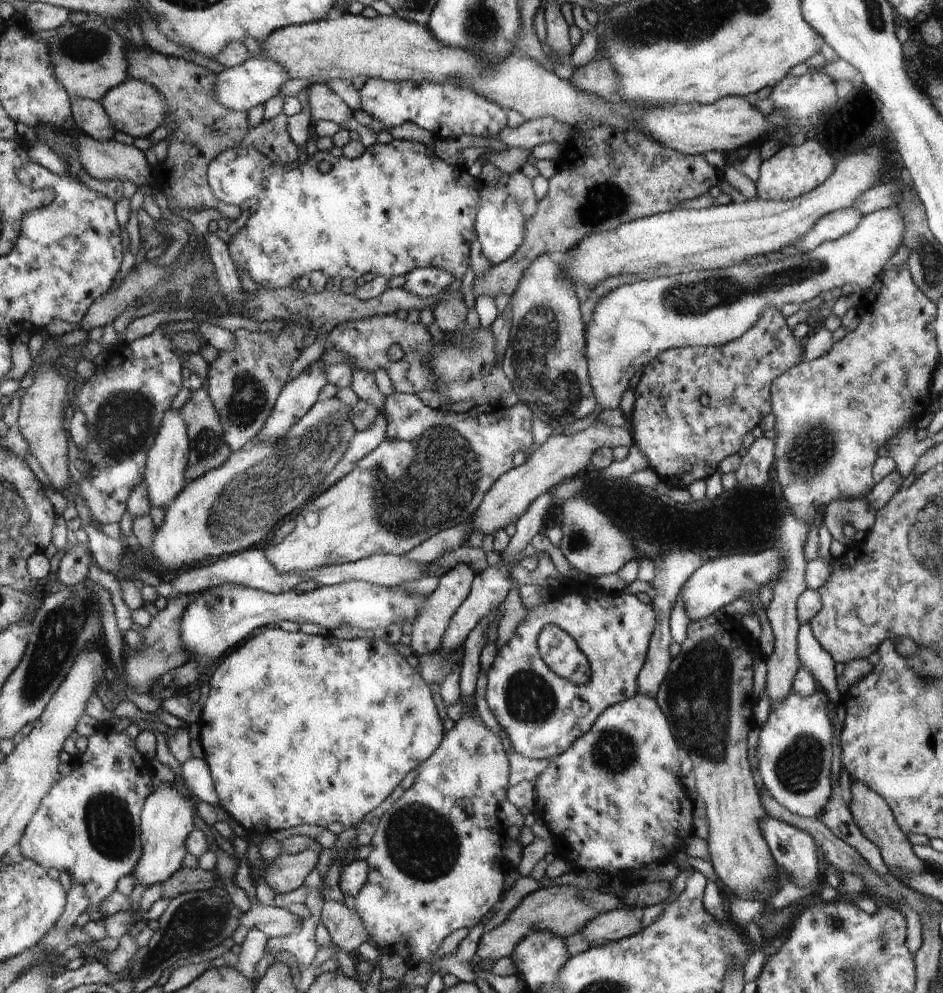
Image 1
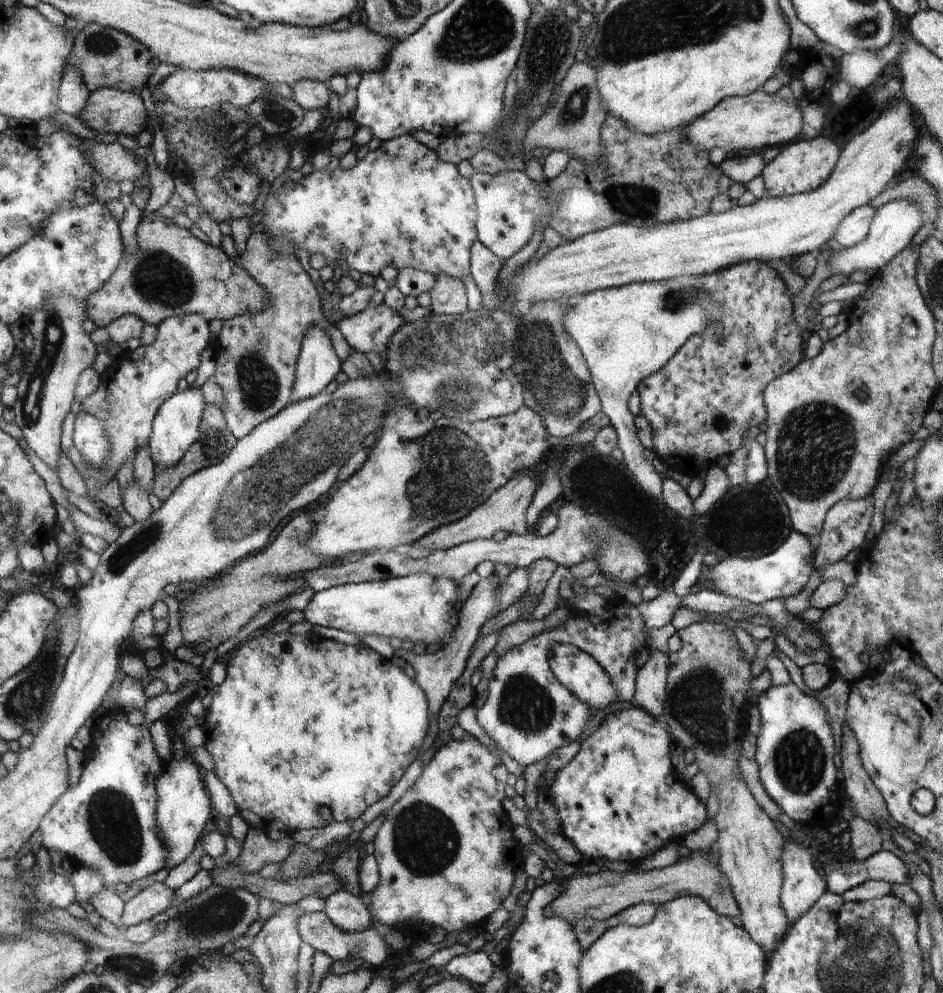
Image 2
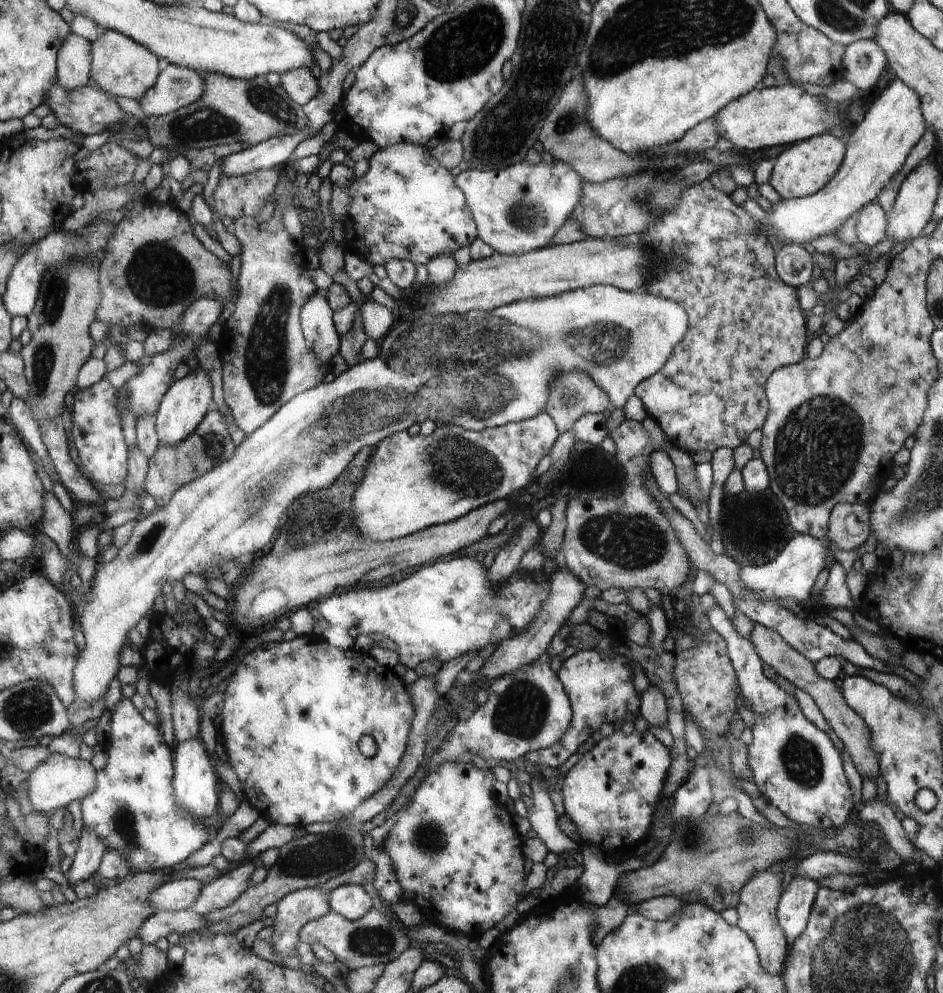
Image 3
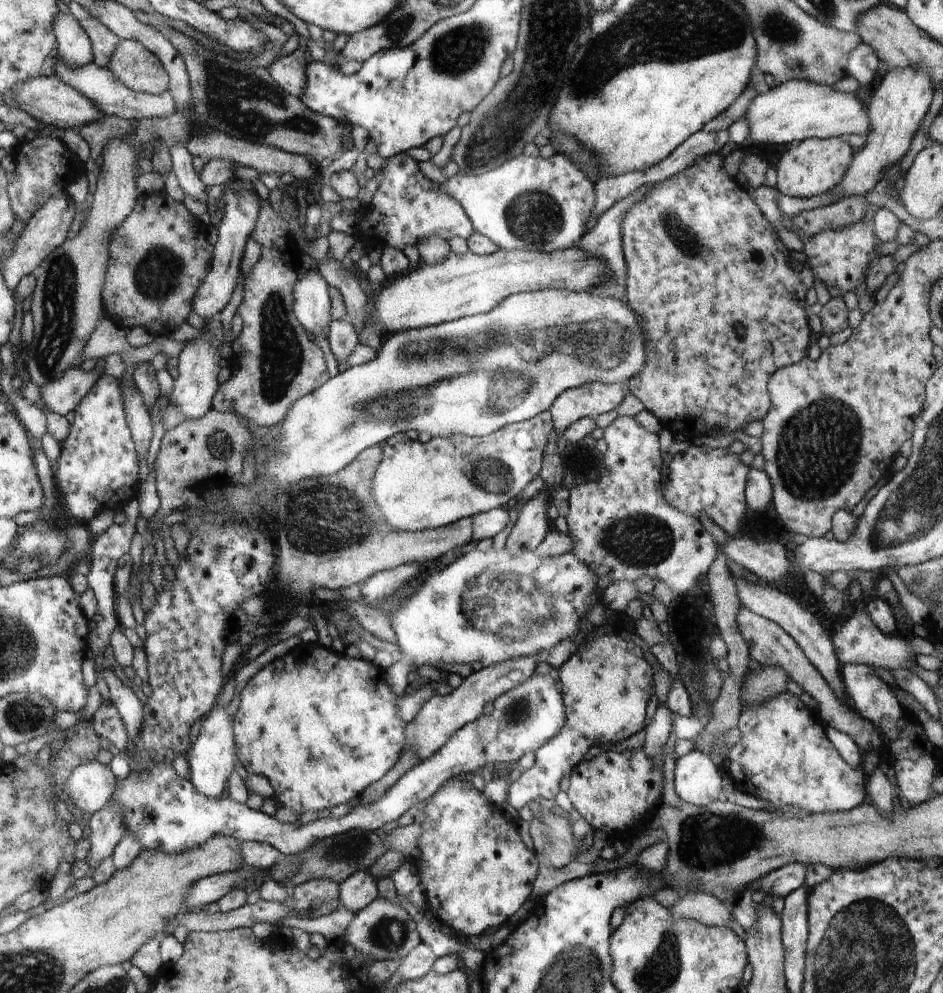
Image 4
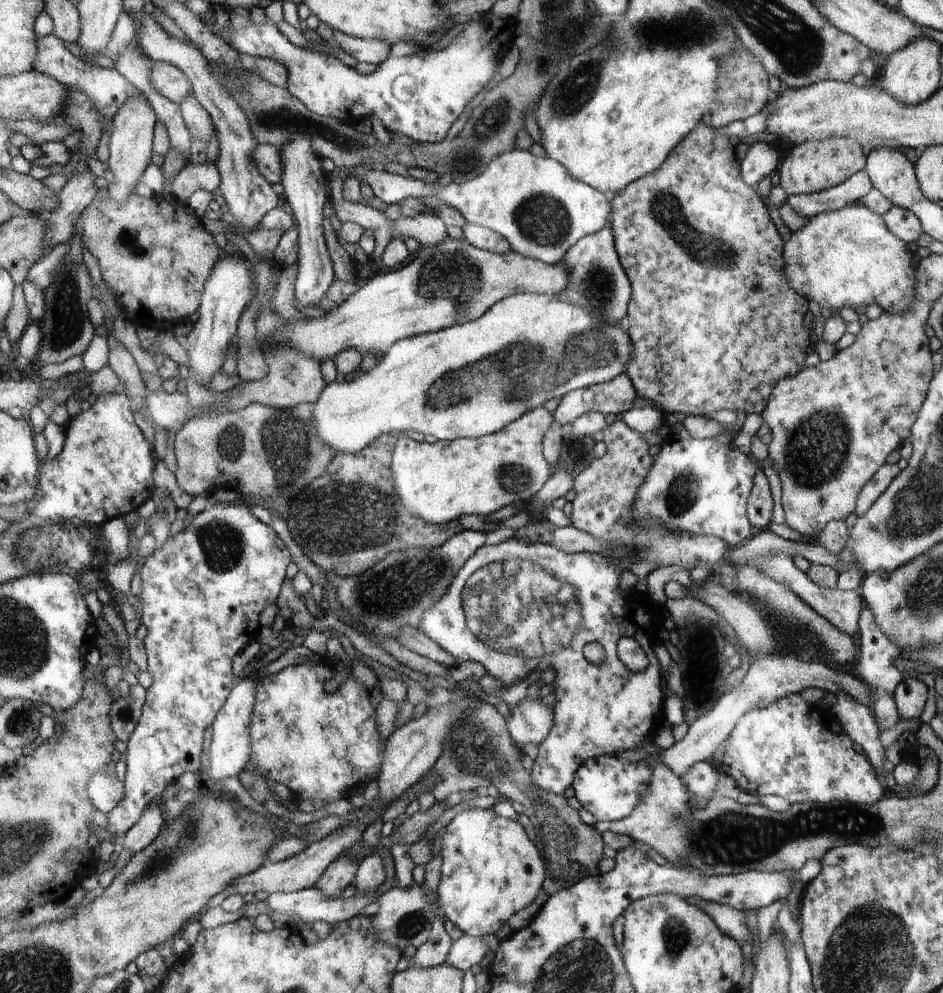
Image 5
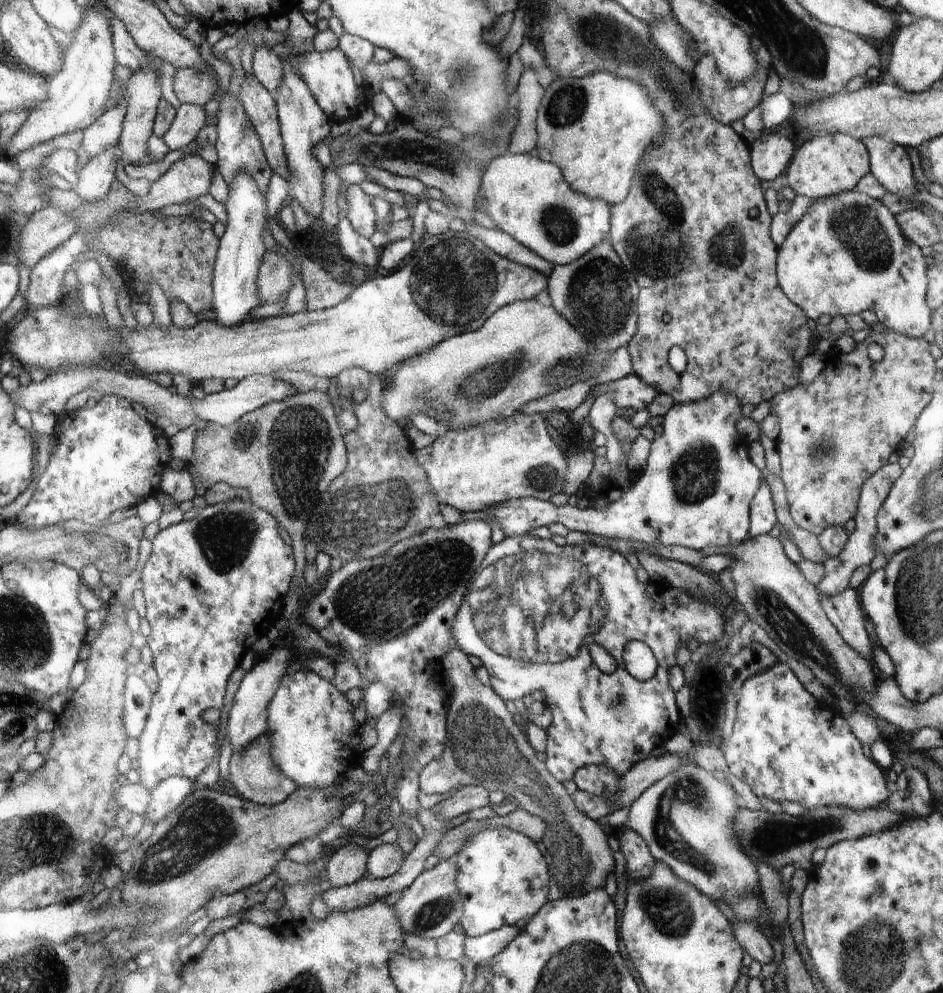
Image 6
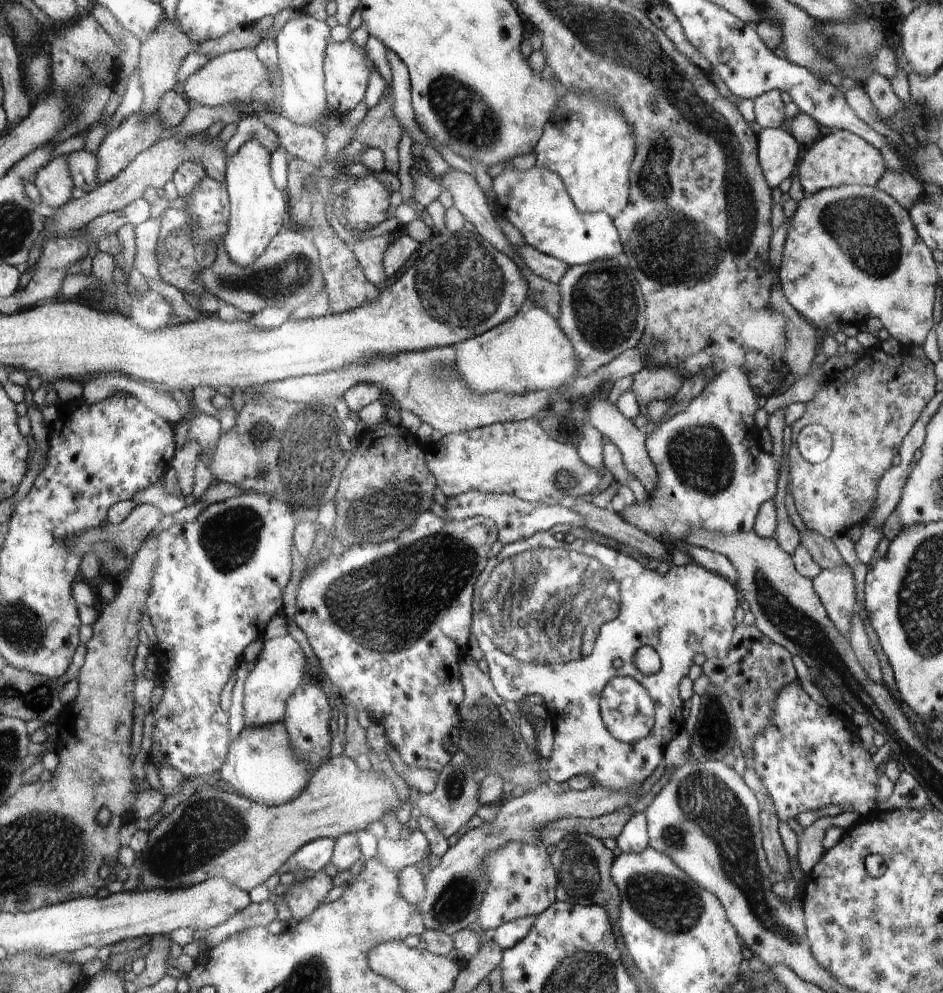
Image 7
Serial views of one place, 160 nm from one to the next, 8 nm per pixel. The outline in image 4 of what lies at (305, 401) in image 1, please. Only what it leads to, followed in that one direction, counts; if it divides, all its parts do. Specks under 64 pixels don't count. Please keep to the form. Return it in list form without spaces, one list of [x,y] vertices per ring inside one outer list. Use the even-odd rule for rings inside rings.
[[[317,269],[302,274],[295,284],[293,311],[300,324],[315,335],[326,329],[331,321],[329,284]]]

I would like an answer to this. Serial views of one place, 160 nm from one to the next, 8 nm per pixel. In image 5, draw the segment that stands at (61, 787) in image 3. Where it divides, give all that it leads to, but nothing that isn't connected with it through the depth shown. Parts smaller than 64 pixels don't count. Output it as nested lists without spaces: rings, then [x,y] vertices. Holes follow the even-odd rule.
[[[109,769],[108,773],[97,773],[91,777],[88,794],[96,810],[109,813],[123,802],[125,788],[114,770]]]

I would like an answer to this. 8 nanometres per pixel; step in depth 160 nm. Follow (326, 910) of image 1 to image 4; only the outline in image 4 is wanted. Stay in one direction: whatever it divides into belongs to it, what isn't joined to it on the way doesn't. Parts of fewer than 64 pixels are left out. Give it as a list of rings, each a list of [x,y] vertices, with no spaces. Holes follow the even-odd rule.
[[[357,870],[339,884],[340,902],[355,913],[370,906],[379,897],[377,878],[368,870]]]

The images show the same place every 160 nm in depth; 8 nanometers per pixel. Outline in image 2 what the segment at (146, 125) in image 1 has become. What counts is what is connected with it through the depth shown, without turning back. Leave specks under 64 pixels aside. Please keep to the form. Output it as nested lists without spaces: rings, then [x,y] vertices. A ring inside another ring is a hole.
[[[110,87],[90,92],[87,106],[79,119],[94,132],[136,136],[146,129],[149,116],[140,94]]]

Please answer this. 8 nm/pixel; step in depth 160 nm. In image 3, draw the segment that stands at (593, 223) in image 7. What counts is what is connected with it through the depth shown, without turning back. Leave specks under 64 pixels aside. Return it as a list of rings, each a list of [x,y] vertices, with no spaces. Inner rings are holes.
[[[524,160],[502,170],[480,171],[479,169],[470,168],[461,171],[460,174],[456,176],[456,184],[463,189],[464,196],[466,197],[466,204],[471,207],[471,215],[478,225],[478,238],[488,244],[490,248],[493,248],[494,252],[507,255],[521,255],[530,251],[552,246],[552,244],[554,244],[553,238],[555,237],[557,230],[570,219],[569,217],[572,216],[572,212],[574,212],[576,206],[581,202],[581,196],[584,194],[583,181],[583,177],[579,175],[579,172],[576,172],[575,168],[572,168],[572,165],[569,165],[564,161],[556,160],[551,164],[542,160],[538,164],[532,164]]]

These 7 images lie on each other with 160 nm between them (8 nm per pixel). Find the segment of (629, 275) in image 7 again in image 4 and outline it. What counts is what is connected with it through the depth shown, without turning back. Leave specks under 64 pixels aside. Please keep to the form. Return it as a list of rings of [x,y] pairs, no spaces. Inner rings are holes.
[[[647,186],[641,187],[632,192],[627,197],[614,203],[606,212],[603,212],[593,226],[584,234],[583,238],[578,240],[578,248],[583,249],[592,257],[601,259],[609,269],[611,277],[602,281],[597,288],[592,288],[590,293],[599,294],[601,297],[623,298],[625,292],[624,276],[627,274],[627,266],[625,256],[623,255],[621,224],[631,206],[640,198],[642,198],[649,189]]]

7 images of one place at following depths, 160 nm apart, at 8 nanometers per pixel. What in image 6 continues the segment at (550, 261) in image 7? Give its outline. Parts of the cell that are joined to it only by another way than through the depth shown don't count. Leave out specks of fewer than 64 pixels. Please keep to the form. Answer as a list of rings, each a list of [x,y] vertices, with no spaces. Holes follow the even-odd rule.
[[[466,223],[466,231],[474,235],[485,245],[488,245],[494,252],[508,260],[516,261],[518,264],[536,269],[548,278],[553,265],[546,262],[541,256],[533,253],[529,248],[514,240],[507,232],[501,230],[490,230],[482,225]]]

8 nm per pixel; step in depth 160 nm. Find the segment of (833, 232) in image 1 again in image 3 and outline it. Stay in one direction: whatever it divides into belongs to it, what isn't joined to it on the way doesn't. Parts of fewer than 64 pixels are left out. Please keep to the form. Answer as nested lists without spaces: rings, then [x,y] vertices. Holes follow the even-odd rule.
[[[878,202],[859,210],[856,231],[858,240],[867,247],[873,247],[887,238],[887,213]]]

